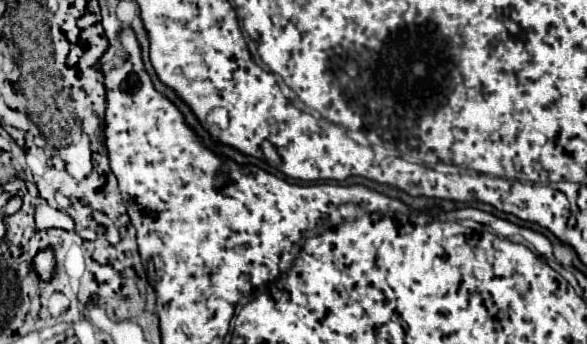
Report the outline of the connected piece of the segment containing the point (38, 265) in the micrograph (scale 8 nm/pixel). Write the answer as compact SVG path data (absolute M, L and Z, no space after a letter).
M43 248L39 250L35 256L33 256L33 262L31 262L31 268L33 272L39 276L39 280L43 282L49 282L55 274L55 254L51 248Z

